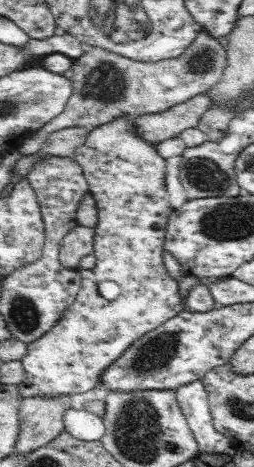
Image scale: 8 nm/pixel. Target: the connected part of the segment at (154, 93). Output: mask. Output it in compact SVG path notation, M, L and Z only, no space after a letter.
M202 31L181 57L163 61L137 62L121 54L91 47L73 62L71 82L73 94L60 115L32 132L17 148L22 155L35 155L42 151L45 136L58 130L73 127L91 129L109 124L117 117L159 113L186 100L209 93L222 77L227 52L219 42Z

